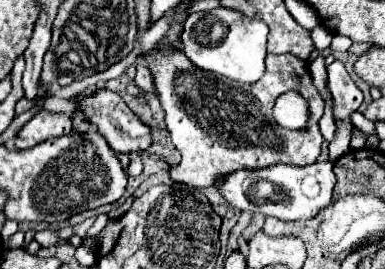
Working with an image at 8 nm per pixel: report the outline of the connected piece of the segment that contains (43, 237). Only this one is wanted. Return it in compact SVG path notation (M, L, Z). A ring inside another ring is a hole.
M70 226L60 228L60 230L40 230L40 232L36 232L34 240L36 240L40 246L48 248L48 246L56 246L60 240L70 238L72 234L74 234L74 230L72 230Z

